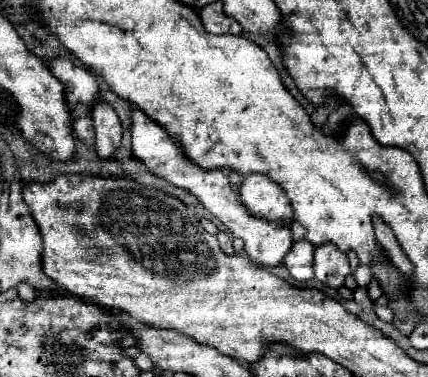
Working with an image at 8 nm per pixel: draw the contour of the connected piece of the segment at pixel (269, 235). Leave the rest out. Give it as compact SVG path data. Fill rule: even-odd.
M138 109L132 111L132 151L148 167L150 173L166 179L176 187L190 191L220 223L224 223L232 231L234 237L244 239L246 243L244 249L254 263L268 265L268 267L282 263L282 259L292 247L292 233L290 229L286 229L288 227L286 221L266 221L262 217L248 213L246 207L242 205L240 191L232 187L228 173L224 169L206 171L194 165L192 161L188 161L184 151L178 149L178 141L172 139L164 127L160 127L156 121L152 121L148 115L144 115Z

